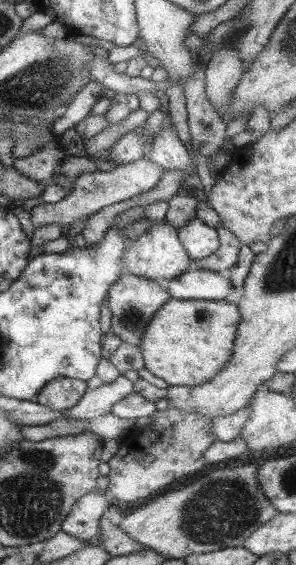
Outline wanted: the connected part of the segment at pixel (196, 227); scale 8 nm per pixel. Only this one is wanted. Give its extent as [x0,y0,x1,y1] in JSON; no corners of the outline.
[177,217,218,262]

